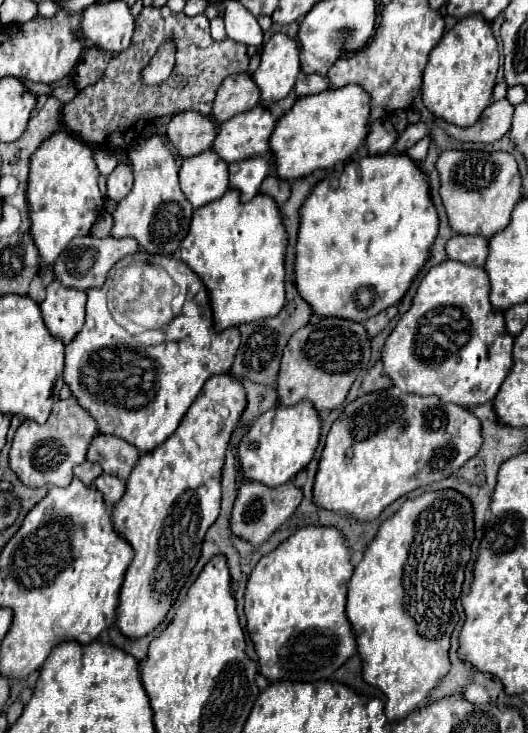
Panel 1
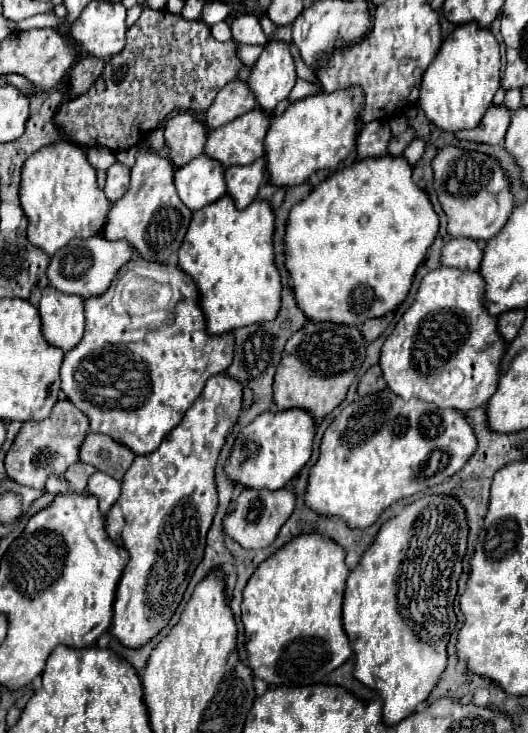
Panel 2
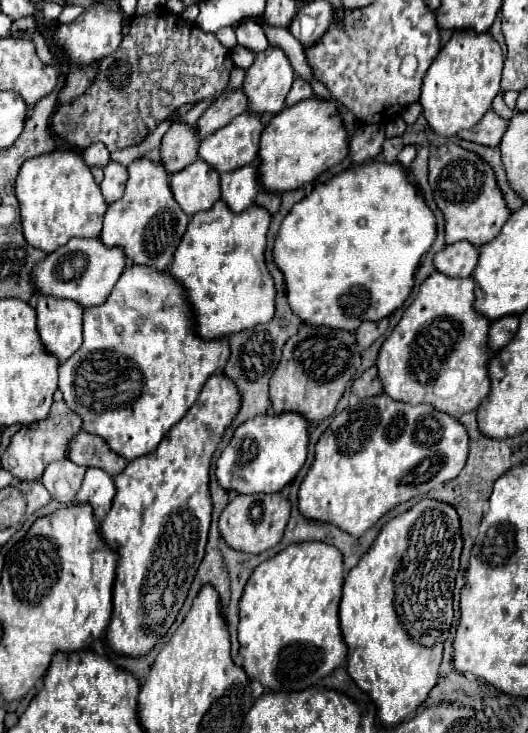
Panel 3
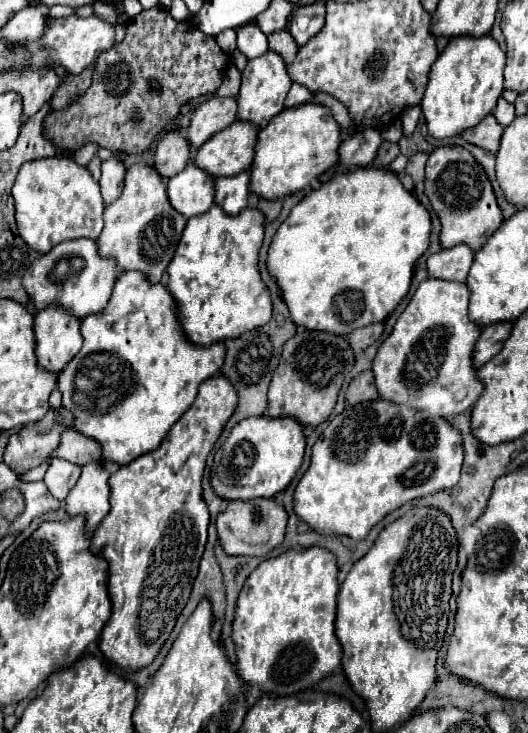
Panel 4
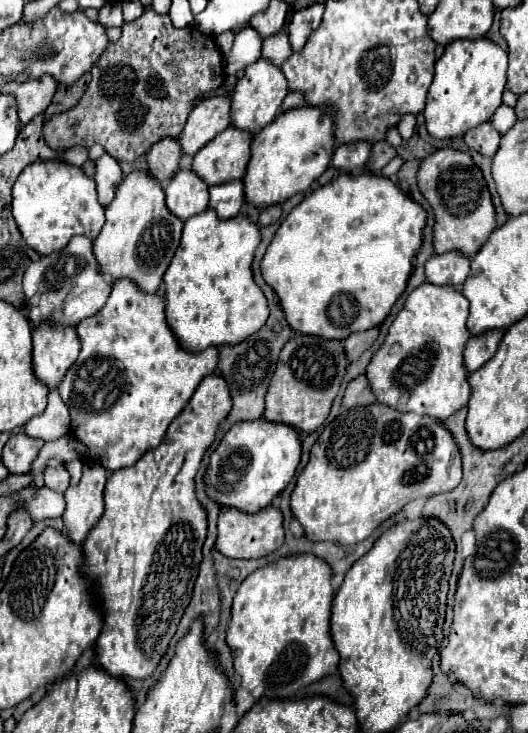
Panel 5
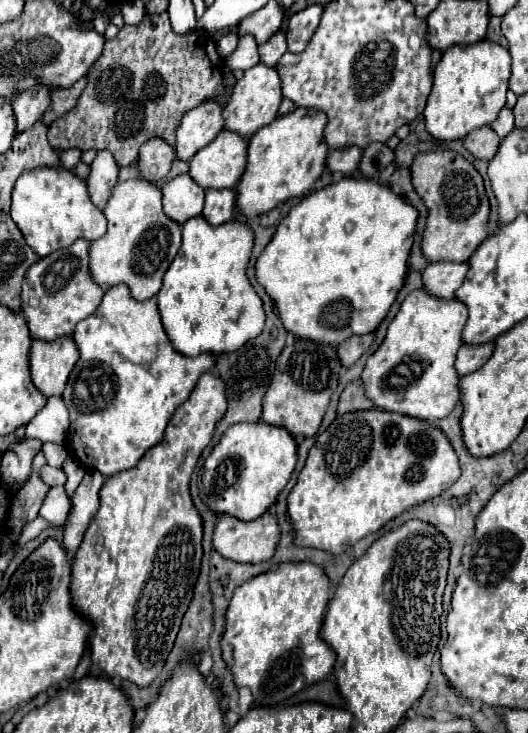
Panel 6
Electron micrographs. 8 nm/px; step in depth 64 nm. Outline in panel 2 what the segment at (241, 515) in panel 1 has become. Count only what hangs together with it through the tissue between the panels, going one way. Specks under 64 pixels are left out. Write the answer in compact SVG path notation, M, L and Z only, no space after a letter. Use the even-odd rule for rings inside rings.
M244 488L236 500L232 500L228 514L224 516L224 530L242 548L266 548L274 542L280 526L290 518L296 506L296 494L288 488L282 490L254 490Z

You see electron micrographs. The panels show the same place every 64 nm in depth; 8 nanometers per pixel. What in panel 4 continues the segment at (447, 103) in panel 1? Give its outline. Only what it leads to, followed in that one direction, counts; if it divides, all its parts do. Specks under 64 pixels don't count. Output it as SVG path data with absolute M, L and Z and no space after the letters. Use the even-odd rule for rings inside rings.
M454 36L436 58L430 70L426 92L422 98L422 112L428 132L434 138L450 138L462 130L474 128L484 116L492 114L498 96L504 92L502 70L506 54L492 36Z

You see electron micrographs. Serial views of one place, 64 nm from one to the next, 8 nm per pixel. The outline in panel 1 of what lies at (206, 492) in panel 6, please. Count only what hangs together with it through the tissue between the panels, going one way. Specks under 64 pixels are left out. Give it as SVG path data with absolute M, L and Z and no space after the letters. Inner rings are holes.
M308 402L294 404L292 408L278 406L270 412L264 412L244 434L238 448L244 476L262 482L270 488L282 486L284 482L288 482L308 466L308 462L314 456L314 450L318 448L320 430L322 430L320 414Z

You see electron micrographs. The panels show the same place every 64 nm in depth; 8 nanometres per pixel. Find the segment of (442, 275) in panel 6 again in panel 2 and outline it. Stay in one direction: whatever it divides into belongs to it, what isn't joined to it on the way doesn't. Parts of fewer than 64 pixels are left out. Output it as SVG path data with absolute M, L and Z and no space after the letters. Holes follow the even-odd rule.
M452 238L442 248L442 266L460 268L460 270L478 270L482 262L482 248L478 240Z

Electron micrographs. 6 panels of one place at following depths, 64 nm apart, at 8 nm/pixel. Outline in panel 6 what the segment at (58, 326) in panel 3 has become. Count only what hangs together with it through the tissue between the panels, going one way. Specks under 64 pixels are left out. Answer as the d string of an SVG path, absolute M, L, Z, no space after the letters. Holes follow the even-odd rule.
M64 336L64 340L54 340L54 344L32 340L30 348L32 382L44 396L48 398L62 396L64 384L76 362L78 348L70 336Z

